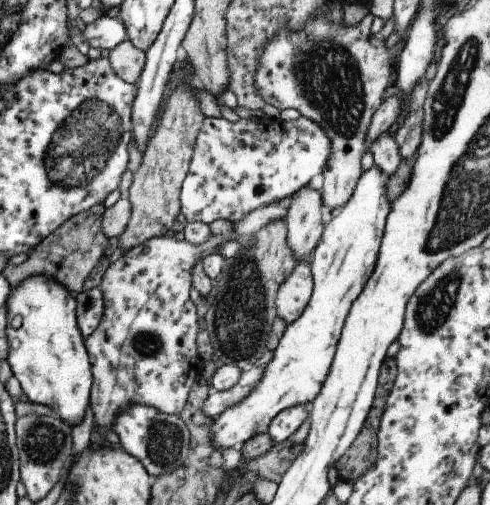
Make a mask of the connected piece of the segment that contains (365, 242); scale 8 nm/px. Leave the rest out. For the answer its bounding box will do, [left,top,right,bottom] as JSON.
[210,164,389,451]

